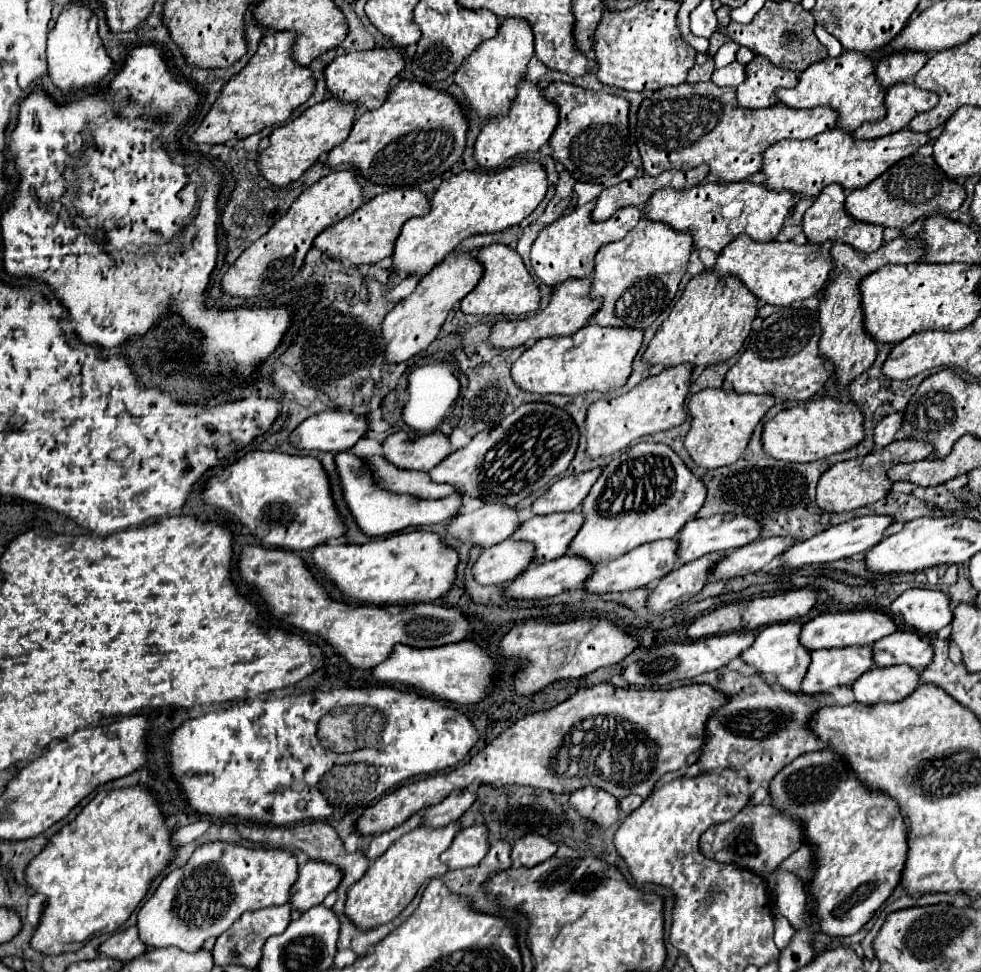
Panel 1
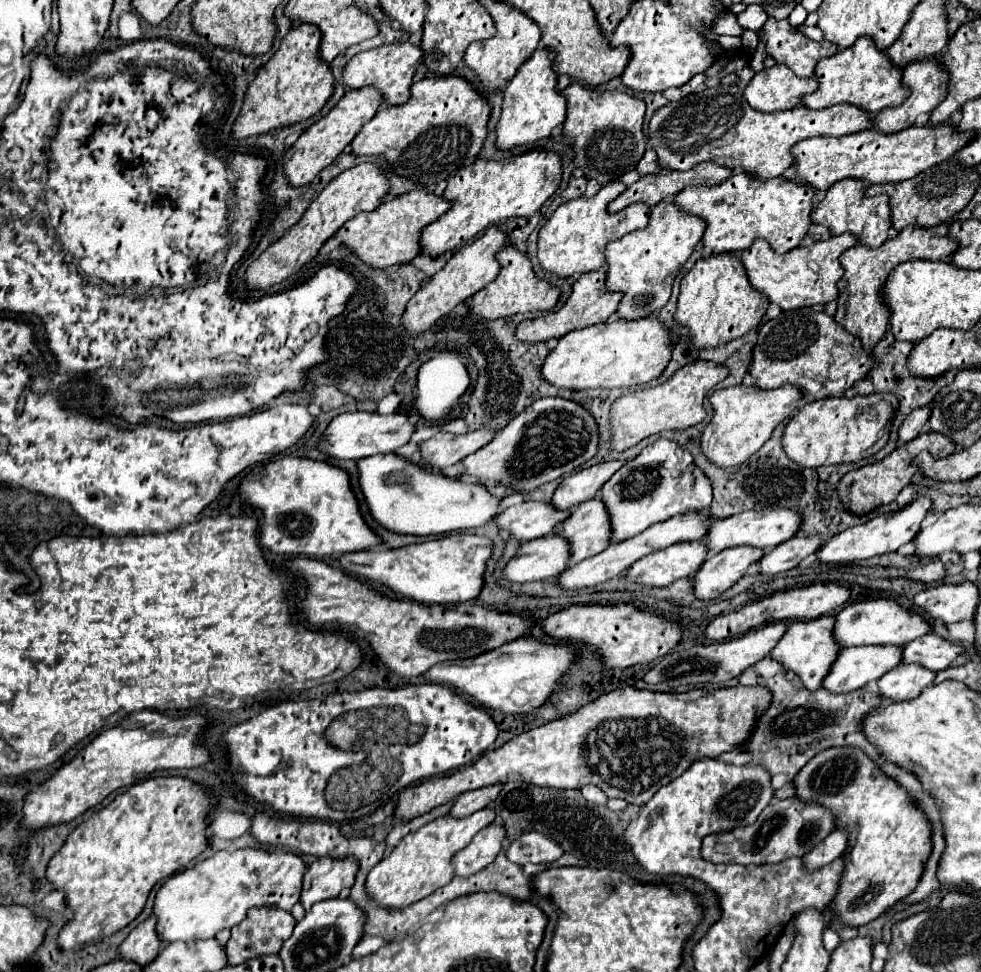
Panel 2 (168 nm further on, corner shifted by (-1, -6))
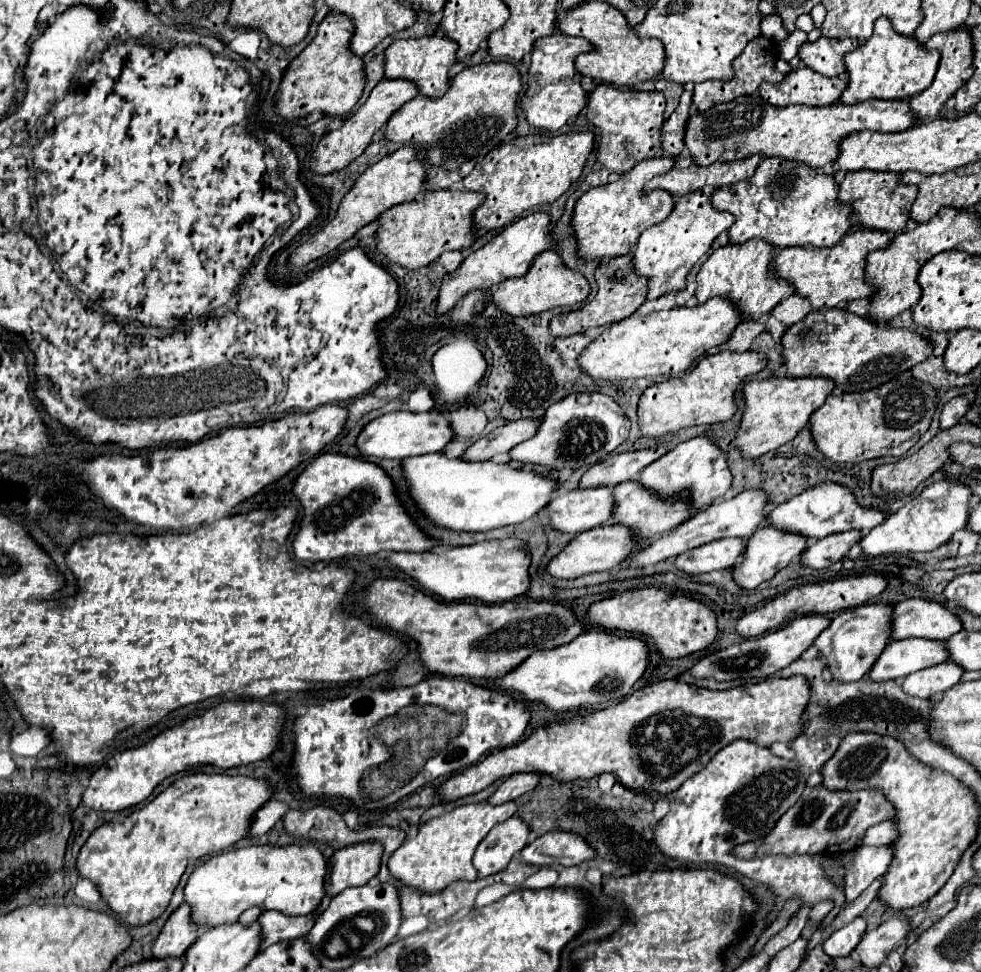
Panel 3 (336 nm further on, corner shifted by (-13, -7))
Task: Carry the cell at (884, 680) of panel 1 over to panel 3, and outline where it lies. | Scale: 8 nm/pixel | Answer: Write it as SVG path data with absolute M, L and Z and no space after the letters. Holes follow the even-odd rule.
M945 661L941 665L907 675L903 679L903 689L909 695L931 699L931 697L945 693L953 685L957 685L961 681L961 675L963 675L961 665L955 665L953 661Z

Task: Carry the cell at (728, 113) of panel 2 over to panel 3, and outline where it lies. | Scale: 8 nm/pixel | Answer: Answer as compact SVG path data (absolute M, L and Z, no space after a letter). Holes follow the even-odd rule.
M759 93L755 95L745 95L745 97L737 97L731 103L721 103L715 105L713 109L705 111L705 113L695 113L691 115L689 123L687 123L687 131L685 131L685 145L691 151L691 157L695 159L697 165L711 165L715 161L737 161L737 159L745 159L751 155L765 155L765 157L785 157L785 159L795 159L795 161L803 161L813 169L819 169L827 163L833 163L837 159L837 147L841 143L843 137L869 129L869 131L885 131L885 133L893 133L893 131L907 131L909 127L913 127L919 119L913 115L913 111L909 109L909 99L867 99L865 103L855 103L855 105L843 105L843 103L835 103L835 105L827 105L827 107L807 107L807 105L789 105L789 107L775 107L769 105L761 99Z

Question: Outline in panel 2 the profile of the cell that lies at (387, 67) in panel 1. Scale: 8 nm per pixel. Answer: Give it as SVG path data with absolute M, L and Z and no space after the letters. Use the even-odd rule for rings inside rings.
M411 42L387 44L387 46L367 50L367 52L359 52L343 68L343 86L351 88L351 90L373 86L381 92L383 102L387 106L405 104L409 100L409 86L413 84L415 66L417 66L419 60L421 60L421 48L413 46Z

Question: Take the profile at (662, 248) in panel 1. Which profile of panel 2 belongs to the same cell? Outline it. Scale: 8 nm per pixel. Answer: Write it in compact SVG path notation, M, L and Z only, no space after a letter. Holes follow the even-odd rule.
M671 200L659 202L651 208L649 224L643 230L631 232L621 240L609 242L605 246L607 260L607 290L621 292L623 298L617 306L619 320L639 320L659 312L671 296L671 282L675 274L685 266L687 258L693 254L697 242L701 240L705 222L701 218L683 214Z

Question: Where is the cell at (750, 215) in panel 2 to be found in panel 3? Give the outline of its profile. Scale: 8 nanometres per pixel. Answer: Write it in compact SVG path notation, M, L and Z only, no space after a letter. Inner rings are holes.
M767 157L761 161L761 165L757 167L751 181L739 181L739 183L717 189L711 197L711 203L719 211L729 211L735 215L735 223L729 229L731 243L745 243L749 239L765 239L779 249L795 247L795 245L833 247L847 235L847 231L851 227L851 215L853 215L853 207L849 203L841 203L837 199L837 191L839 191L839 185L833 175L817 173L815 169L811 169L809 165L805 165L801 161Z

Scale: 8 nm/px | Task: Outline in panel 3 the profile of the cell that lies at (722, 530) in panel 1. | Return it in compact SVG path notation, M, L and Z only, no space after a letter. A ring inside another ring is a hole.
M823 481L823 483L809 487L801 495L777 505L773 511L769 511L767 523L775 525L779 529L785 529L789 533L801 533L807 539L813 539L813 537L821 539L825 535L833 535L833 533L841 533L841 531L849 531L849 529L869 531L875 525L879 525L883 519L887 519L887 513L873 509L873 507L859 505L855 495L847 487L837 485L833 481Z

